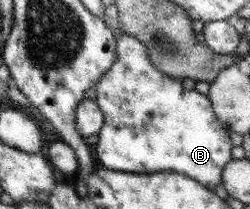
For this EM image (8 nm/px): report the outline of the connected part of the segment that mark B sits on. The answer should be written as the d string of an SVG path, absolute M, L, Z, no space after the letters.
M124 33L118 35L117 61L102 74L102 78L98 78L98 86L94 89L96 99L93 103L103 114L103 125L97 134L99 141L92 147L96 159L100 161L99 166L108 168L109 171L130 171L136 174L172 171L179 175L188 175L190 179L197 180L210 190L222 181L222 171L232 160L232 143L228 133L220 127L209 96L200 95L195 90L184 93L180 81L154 67L145 44L136 37Z

